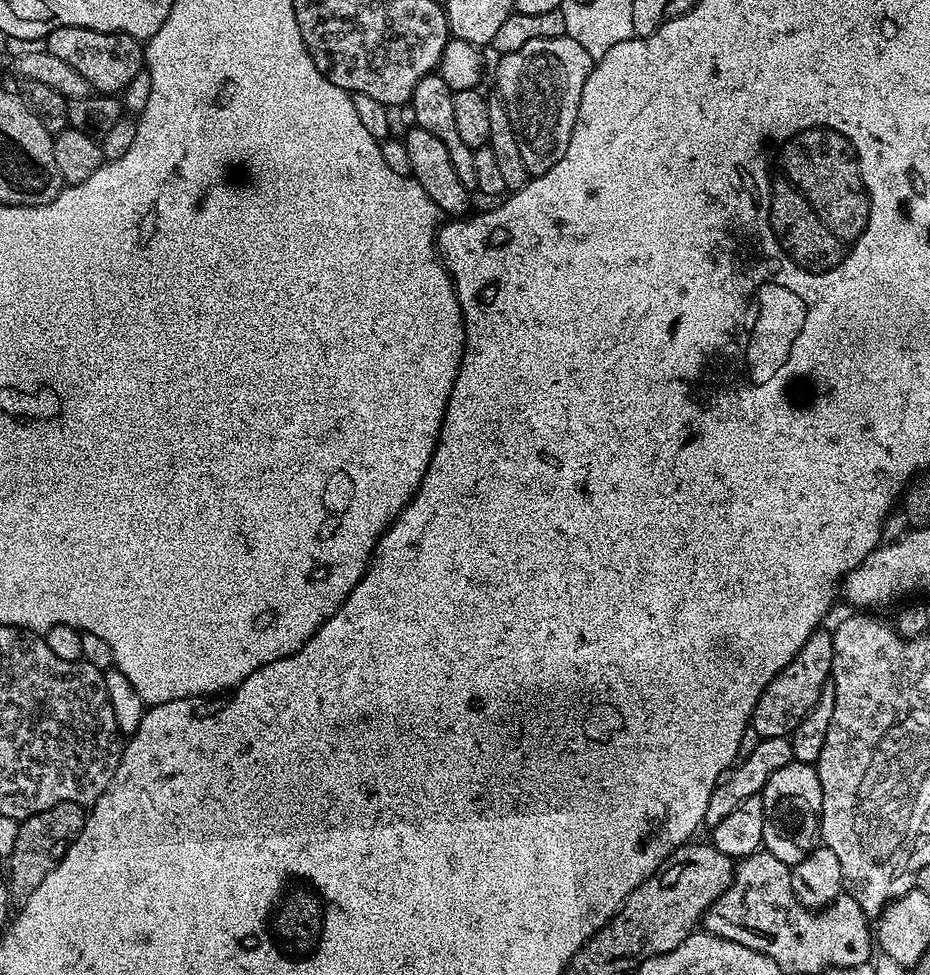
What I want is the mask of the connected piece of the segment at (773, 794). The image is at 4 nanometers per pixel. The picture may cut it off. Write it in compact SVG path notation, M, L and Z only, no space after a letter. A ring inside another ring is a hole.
M790 763L782 766L782 770L774 770L770 774L770 782L766 782L764 797L764 842L763 847L778 862L786 862L789 866L802 862L806 854L810 854L821 843L820 819L822 818L822 782L818 778L815 767L810 764Z

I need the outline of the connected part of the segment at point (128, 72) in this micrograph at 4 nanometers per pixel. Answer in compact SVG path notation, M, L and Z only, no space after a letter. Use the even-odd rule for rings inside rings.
M62 26L46 37L46 48L54 54L54 58L62 58L62 62L72 60L74 70L86 79L96 76L100 84L95 91L100 94L123 93L130 78L141 72L146 64L145 45L134 36L120 40L120 32L99 32L97 36L92 36L89 28Z

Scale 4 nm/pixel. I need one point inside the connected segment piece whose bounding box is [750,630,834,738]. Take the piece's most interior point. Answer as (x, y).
(791, 695)

